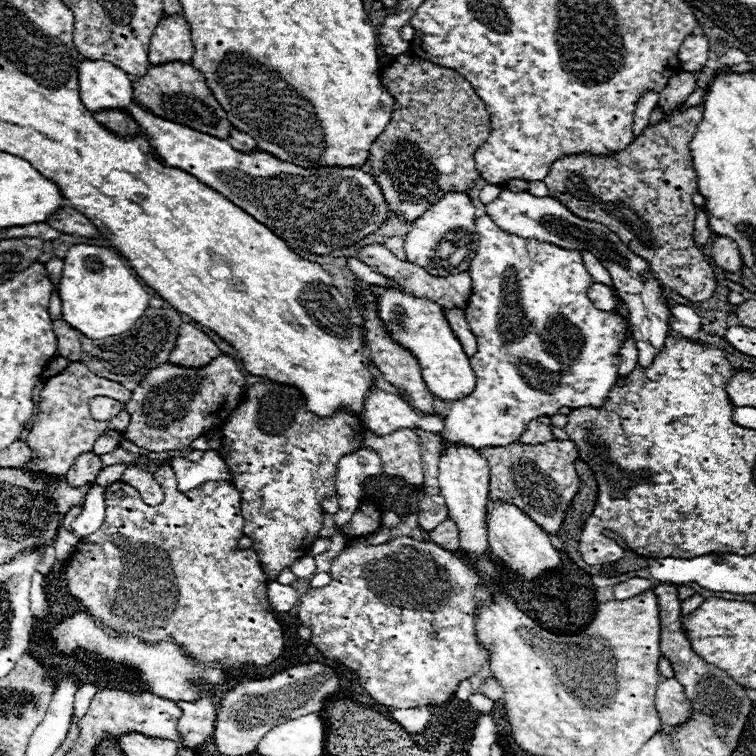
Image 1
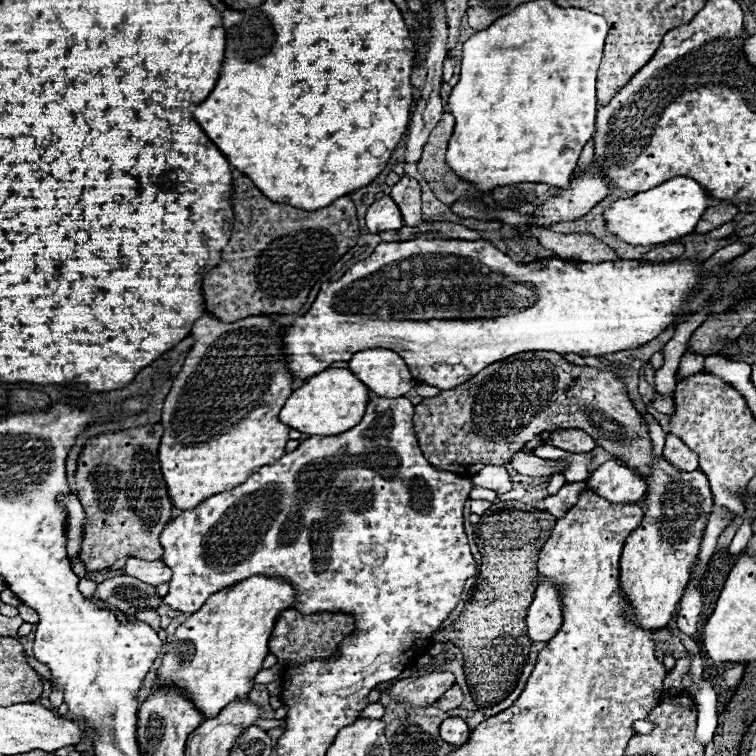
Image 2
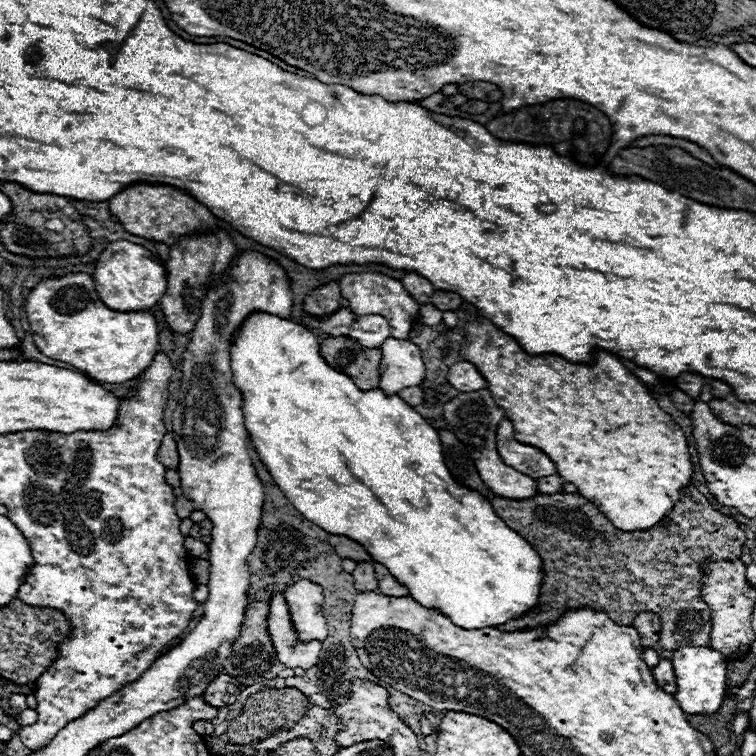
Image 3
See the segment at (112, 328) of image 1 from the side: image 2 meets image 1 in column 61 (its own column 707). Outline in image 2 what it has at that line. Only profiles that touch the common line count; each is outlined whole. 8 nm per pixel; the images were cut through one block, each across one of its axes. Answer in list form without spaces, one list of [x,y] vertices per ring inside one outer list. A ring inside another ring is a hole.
[[[420,236],[420,238],[412,238],[412,240],[404,240],[404,242],[382,242],[376,246],[376,250],[362,262],[356,262],[348,272],[344,272],[344,276],[336,282],[324,282],[312,308],[300,316],[294,324],[286,326],[286,336],[284,336],[284,344],[286,344],[286,358],[288,358],[288,368],[292,372],[294,378],[302,378],[308,380],[310,376],[322,372],[324,368],[328,368],[332,362],[348,362],[352,358],[354,352],[366,350],[366,348],[388,348],[396,354],[400,354],[412,376],[424,384],[436,386],[440,390],[452,390],[456,386],[460,386],[462,382],[470,380],[474,374],[478,374],[482,368],[486,368],[488,364],[494,364],[498,360],[504,360],[512,354],[520,354],[520,352],[528,352],[528,350],[546,350],[546,352],[558,352],[558,354],[566,354],[566,352],[574,352],[578,356],[600,356],[600,354],[612,354],[612,352],[620,352],[620,350],[628,350],[628,348],[636,348],[640,344],[646,344],[650,340],[654,340],[664,328],[668,328],[674,322],[682,322],[686,320],[690,314],[694,314],[696,310],[702,308],[702,304],[716,294],[716,280],[718,276],[724,272],[724,266],[718,266],[712,270],[712,274],[708,276],[704,288],[700,290],[698,298],[694,300],[694,304],[690,306],[690,312],[682,316],[682,308],[690,296],[690,292],[696,286],[698,280],[698,270],[700,264],[694,264],[690,260],[684,262],[668,262],[668,264],[654,264],[654,266],[644,266],[638,264],[636,260],[618,260],[618,262],[602,262],[602,264],[590,264],[590,262],[572,262],[572,260],[560,260],[560,258],[546,258],[546,260],[536,260],[530,264],[516,264],[512,262],[504,252],[500,252],[492,242],[488,240],[454,240],[454,238],[430,238],[430,236]],[[512,282],[518,284],[518,288],[512,288]]]

